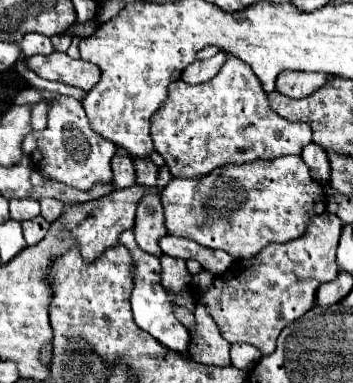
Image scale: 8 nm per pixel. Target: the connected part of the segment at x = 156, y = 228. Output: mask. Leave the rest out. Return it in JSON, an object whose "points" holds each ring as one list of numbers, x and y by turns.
{"points":[[146,187,146,195,138,203,136,211,136,223,134,223,134,235,136,243,142,251,162,257,162,249,158,247,158,241,168,235,164,227,164,211,160,203,160,191,156,187]]}

